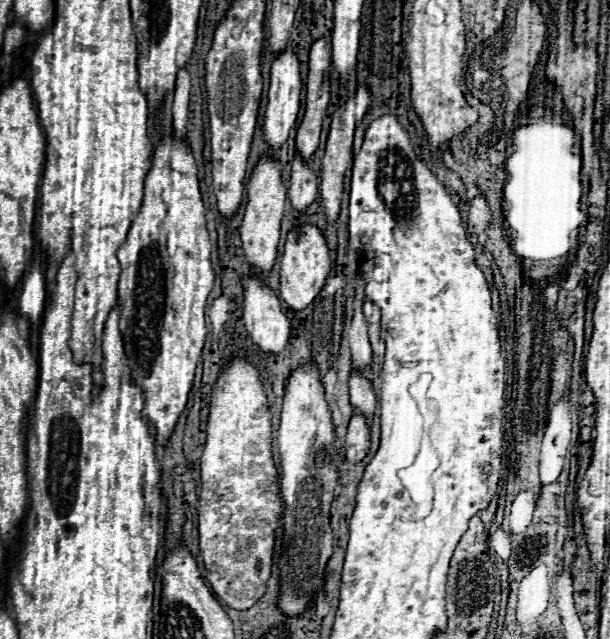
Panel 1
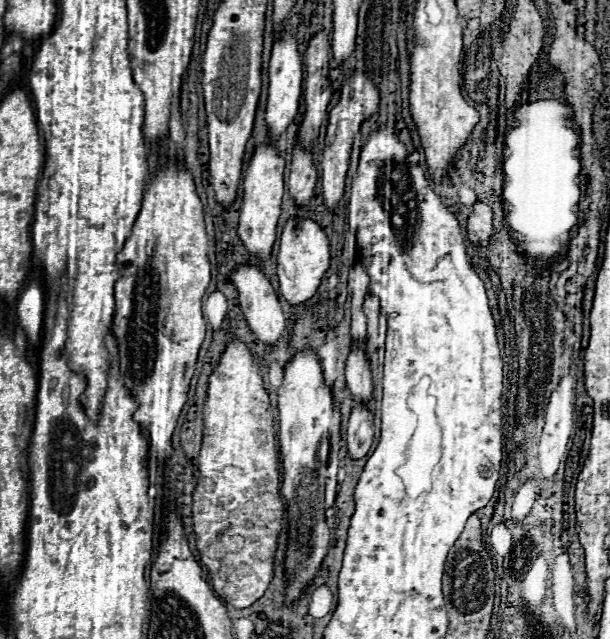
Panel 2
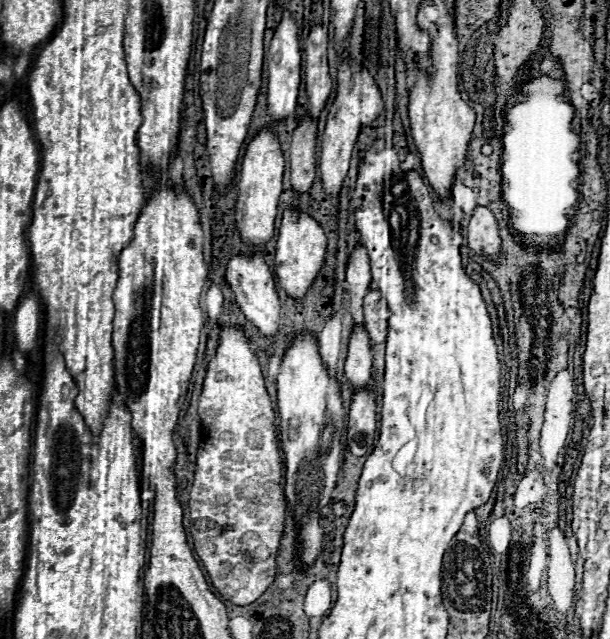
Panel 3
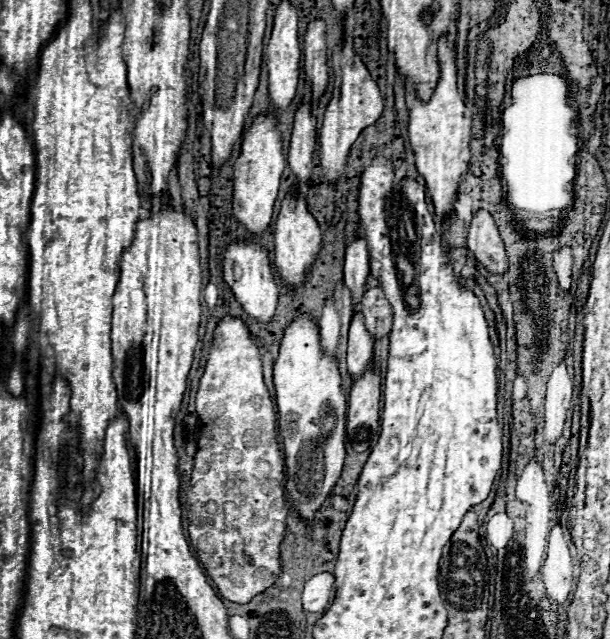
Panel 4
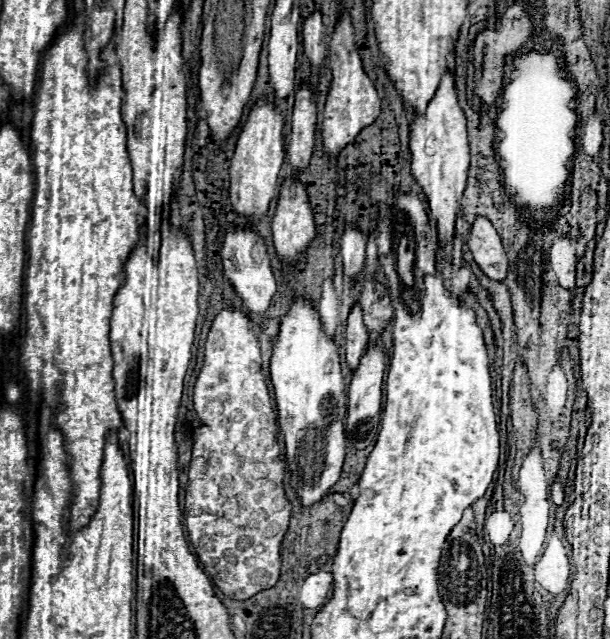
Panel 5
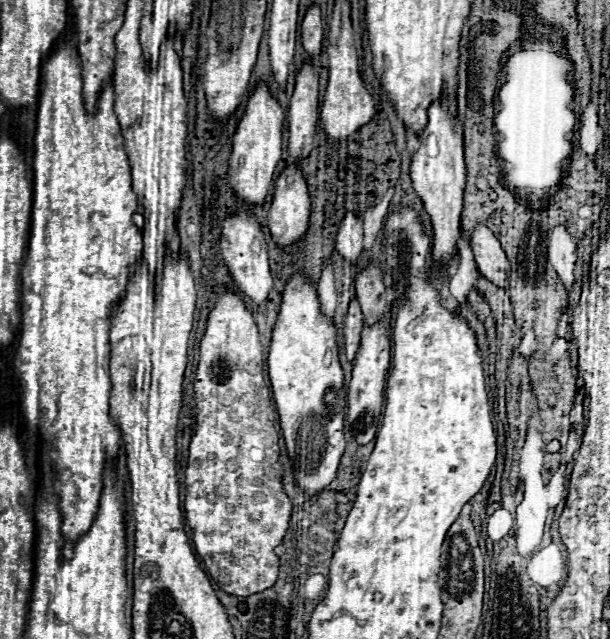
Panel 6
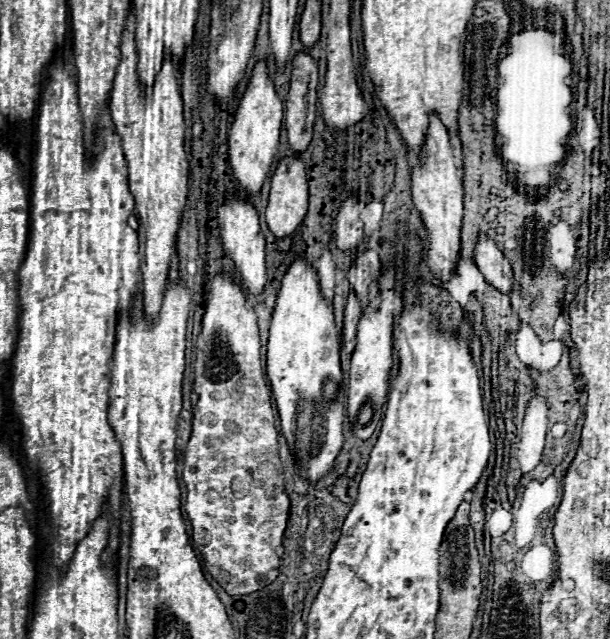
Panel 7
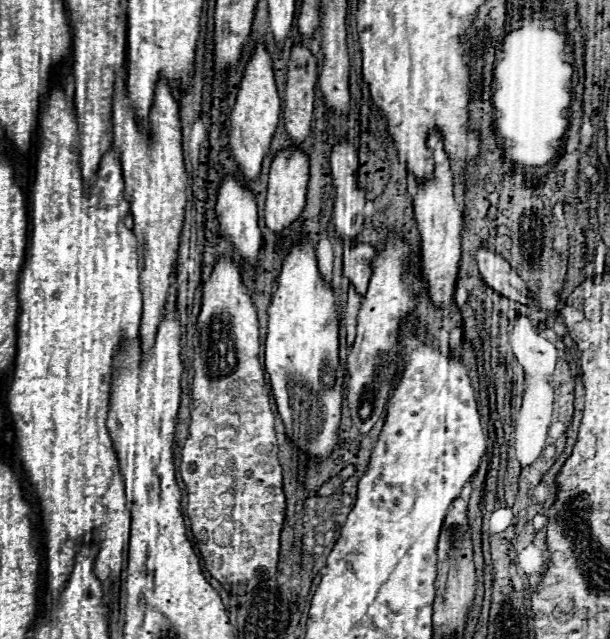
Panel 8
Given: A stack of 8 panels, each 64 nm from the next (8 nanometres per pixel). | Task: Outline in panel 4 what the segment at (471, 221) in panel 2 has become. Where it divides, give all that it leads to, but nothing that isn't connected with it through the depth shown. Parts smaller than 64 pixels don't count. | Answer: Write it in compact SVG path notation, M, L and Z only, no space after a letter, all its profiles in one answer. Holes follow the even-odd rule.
M478 210L474 214L470 228L468 228L466 246L468 246L468 250L474 252L476 260L480 264L484 264L490 272L502 274L506 270L504 242L500 238L494 218L488 210Z

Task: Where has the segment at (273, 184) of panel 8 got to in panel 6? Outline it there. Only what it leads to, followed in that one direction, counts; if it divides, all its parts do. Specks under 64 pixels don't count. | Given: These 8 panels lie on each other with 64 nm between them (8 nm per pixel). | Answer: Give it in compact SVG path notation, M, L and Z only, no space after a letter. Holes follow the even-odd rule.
M290 164L276 180L268 228L280 248L300 242L310 226L310 198L300 166Z

